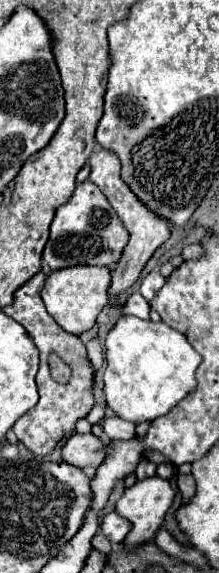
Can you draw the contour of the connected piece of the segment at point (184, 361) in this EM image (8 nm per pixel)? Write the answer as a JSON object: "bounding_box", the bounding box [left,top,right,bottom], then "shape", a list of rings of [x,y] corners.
{"bounding_box":[104,317,200,423],"shape":[[[120,317],[116,325],[108,331],[104,339],[104,397],[108,409],[116,415],[140,423],[140,421],[154,421],[160,415],[166,415],[176,403],[180,403],[194,387],[196,387],[196,369],[200,365],[200,357],[194,347],[186,341],[180,331],[166,327],[166,323],[152,323],[142,321],[138,317]]]}

